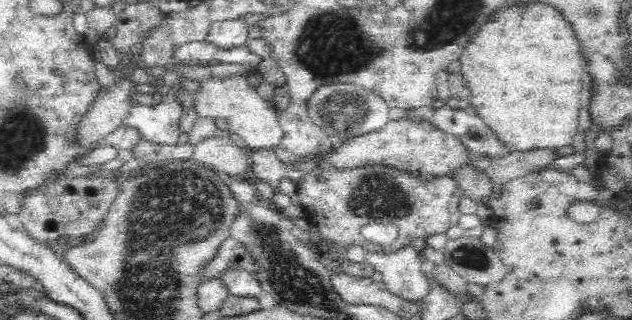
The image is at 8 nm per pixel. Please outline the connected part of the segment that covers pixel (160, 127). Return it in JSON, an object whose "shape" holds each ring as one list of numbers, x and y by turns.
{"shape":[[178,80,172,84,168,96,154,106,136,104,127,115,124,125,136,127,140,136,156,144,177,145,180,140,180,118,184,108,180,104,180,92,184,92,184,84]]}

